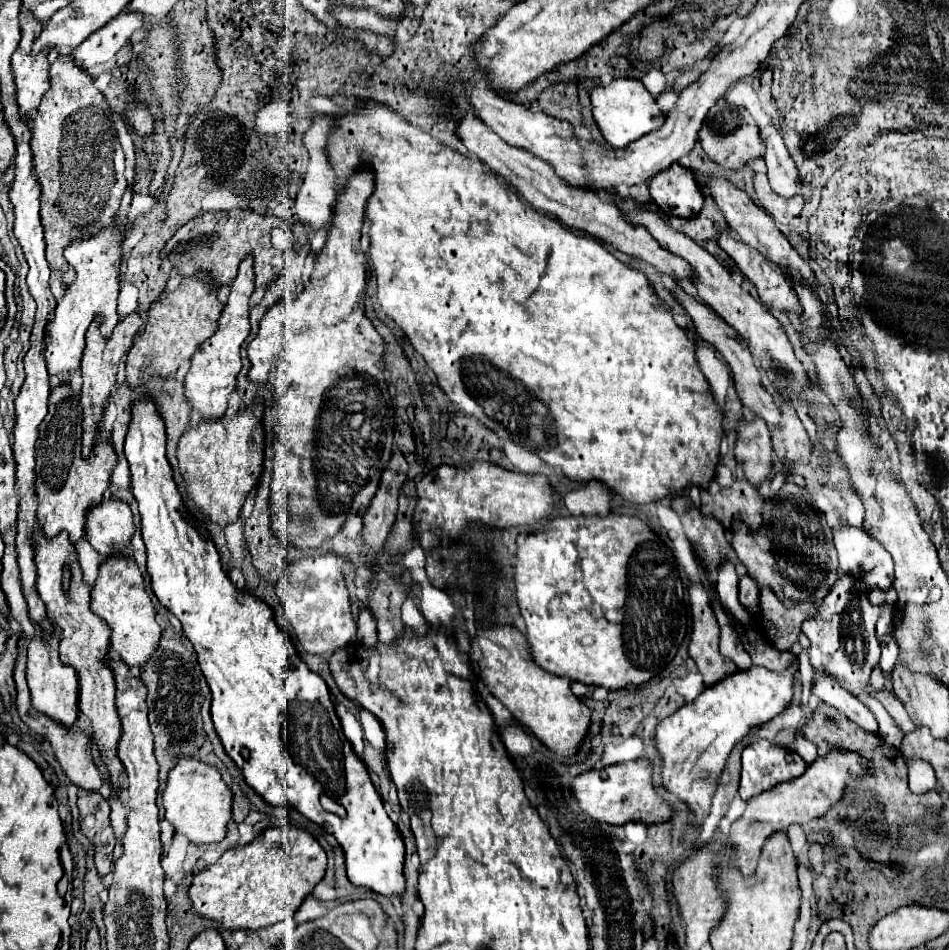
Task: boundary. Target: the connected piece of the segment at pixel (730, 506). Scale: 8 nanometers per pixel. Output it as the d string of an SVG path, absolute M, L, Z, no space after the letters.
M746 479L736 481L732 489L720 489L714 497L710 497L706 491L702 491L702 509L704 515L714 515L720 519L726 527L732 523L732 519L740 519L748 523L750 527L760 527L762 523L762 503L764 497L760 491L750 485Z

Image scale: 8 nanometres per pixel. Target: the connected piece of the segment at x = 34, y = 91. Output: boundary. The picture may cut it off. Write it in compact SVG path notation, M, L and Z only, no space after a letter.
M28 19L28 23L22 27L22 41L12 55L16 103L18 103L18 113L22 121L28 121L30 113L38 109L40 99L44 91L48 89L48 79L50 79L46 53L40 55L40 59L32 59L30 55L34 37L40 33L40 27L42 25L38 21Z

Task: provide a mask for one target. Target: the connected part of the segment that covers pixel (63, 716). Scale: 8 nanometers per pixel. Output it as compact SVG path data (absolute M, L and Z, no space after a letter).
M56 627L56 633L52 639L42 639L40 633L30 641L28 645L28 687L32 693L32 707L40 713L48 715L56 723L60 723L66 729L72 729L78 719L78 675L72 667L64 667L58 659L58 641L60 641L60 629Z

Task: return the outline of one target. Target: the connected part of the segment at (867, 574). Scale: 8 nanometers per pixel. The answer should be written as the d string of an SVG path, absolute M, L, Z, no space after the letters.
M840 521L836 527L836 551L838 551L838 559L840 559L840 571L848 571L852 575L856 575L858 579L864 579L866 587L880 587L880 589L890 589L892 587L892 579L894 579L894 563L892 557L888 555L888 551L884 549L884 545L874 539L864 527L854 527L850 523Z

